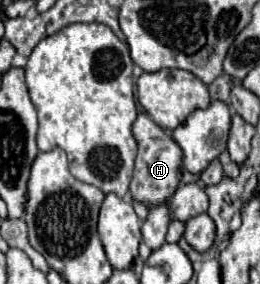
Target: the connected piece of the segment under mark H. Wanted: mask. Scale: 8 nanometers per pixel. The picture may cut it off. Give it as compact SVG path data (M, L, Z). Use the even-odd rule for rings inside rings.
M138 114L134 122L134 138L138 142L138 156L136 156L136 168L134 168L134 178L130 184L130 196L136 202L142 202L146 206L158 206L166 204L168 198L176 192L182 172L182 150L170 136L170 132L162 130L148 114Z

